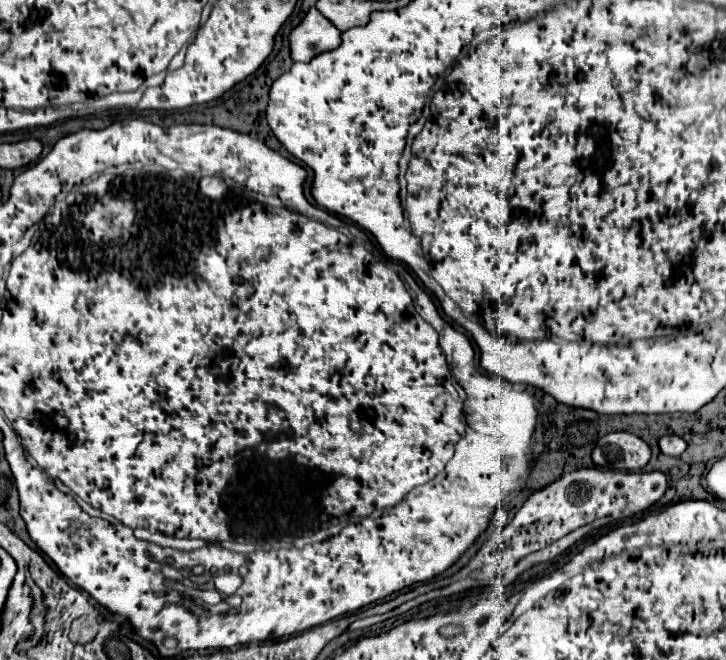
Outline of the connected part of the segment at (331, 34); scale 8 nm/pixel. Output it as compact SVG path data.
M310 8L306 18L290 34L290 50L294 62L310 62L314 56L340 46L338 28L318 8Z

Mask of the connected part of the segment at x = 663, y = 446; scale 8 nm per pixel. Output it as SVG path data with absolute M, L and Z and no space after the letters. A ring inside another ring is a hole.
M662 436L658 440L660 444L660 450L666 454L666 456L680 456L684 450L686 450L686 442L680 438L680 436Z

